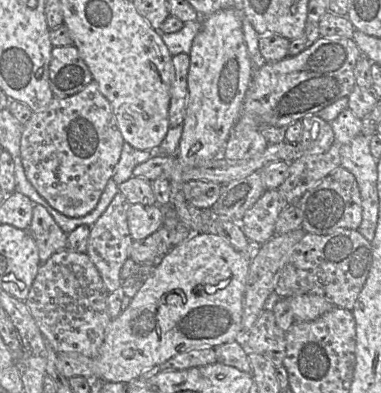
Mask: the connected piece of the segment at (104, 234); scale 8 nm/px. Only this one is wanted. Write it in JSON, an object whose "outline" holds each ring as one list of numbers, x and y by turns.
{"outline":[[119,191,104,213,90,227,86,253,97,268,109,292,114,292,121,287,120,271,129,258,129,249,133,243,127,220,127,210,130,205,127,198]]}

